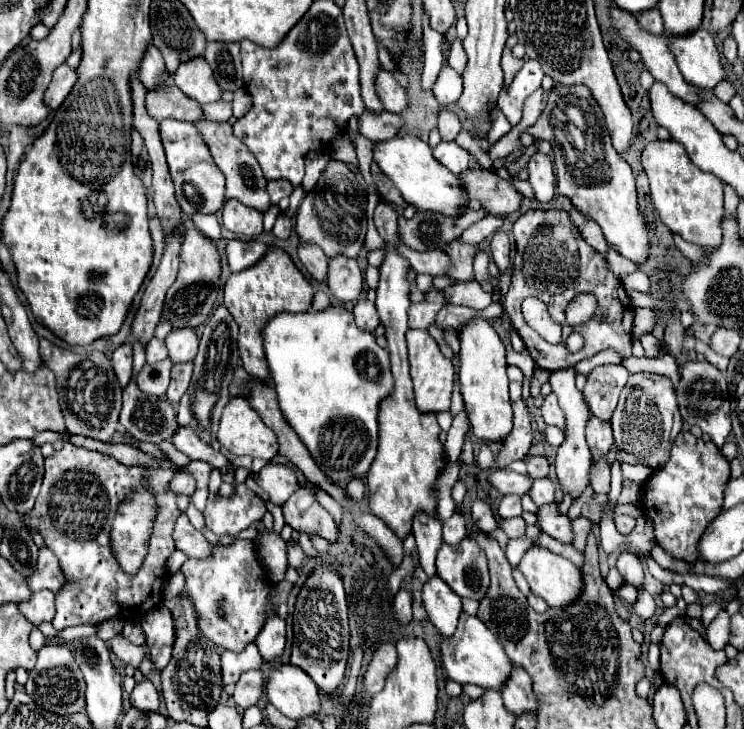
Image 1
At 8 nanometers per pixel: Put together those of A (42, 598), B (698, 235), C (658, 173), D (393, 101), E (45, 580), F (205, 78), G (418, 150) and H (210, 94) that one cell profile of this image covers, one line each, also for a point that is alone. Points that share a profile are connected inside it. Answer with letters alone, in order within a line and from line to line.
A
B C
D
E
F H
G

